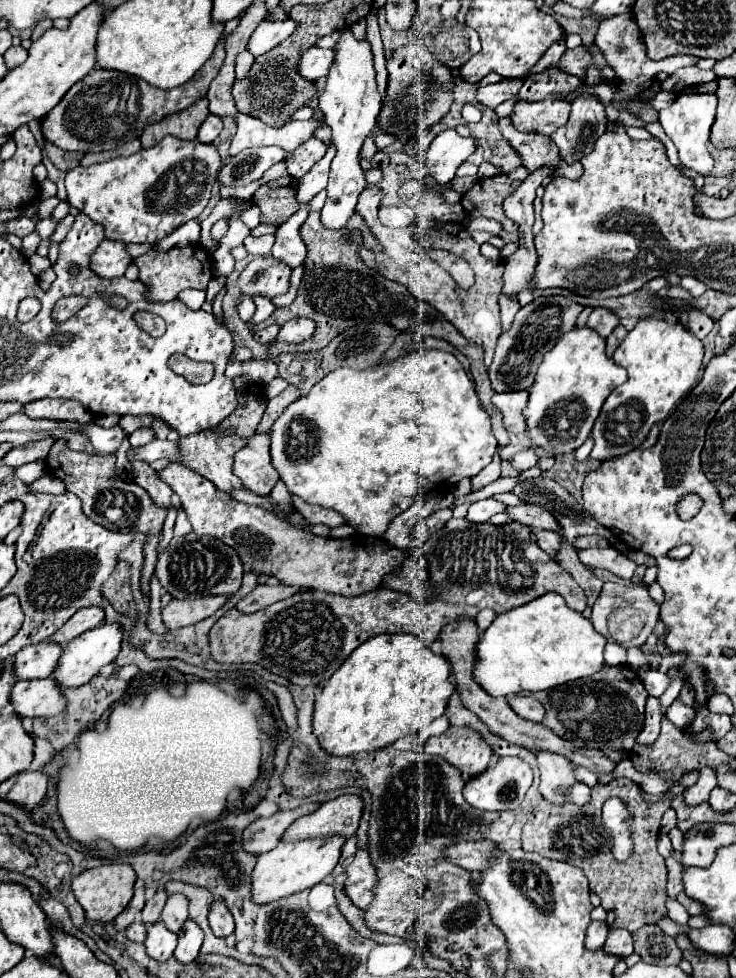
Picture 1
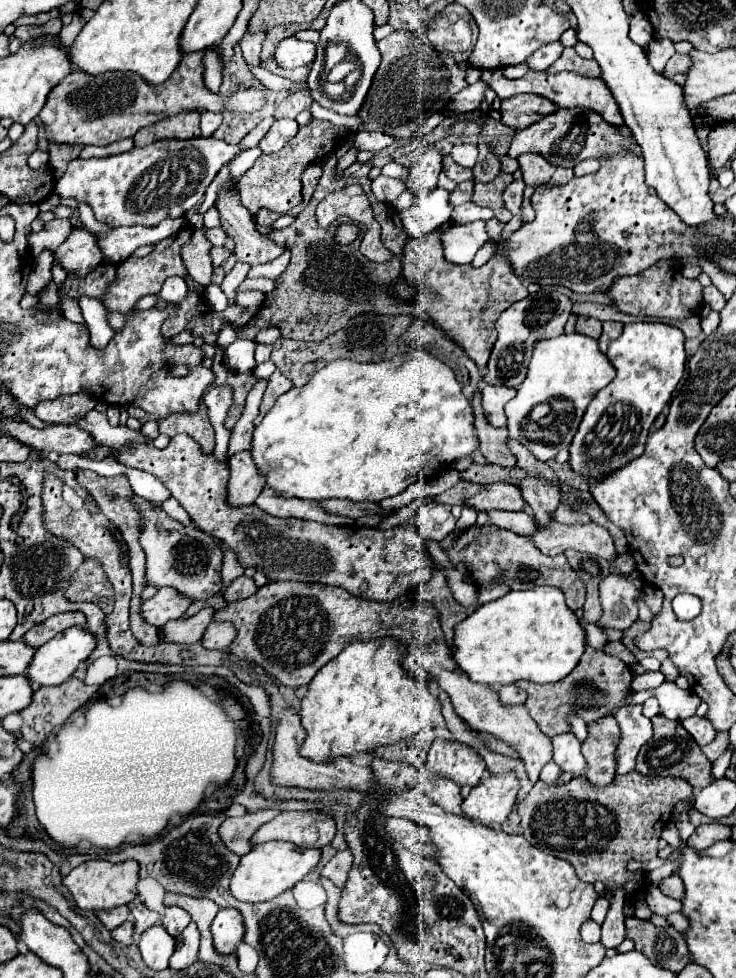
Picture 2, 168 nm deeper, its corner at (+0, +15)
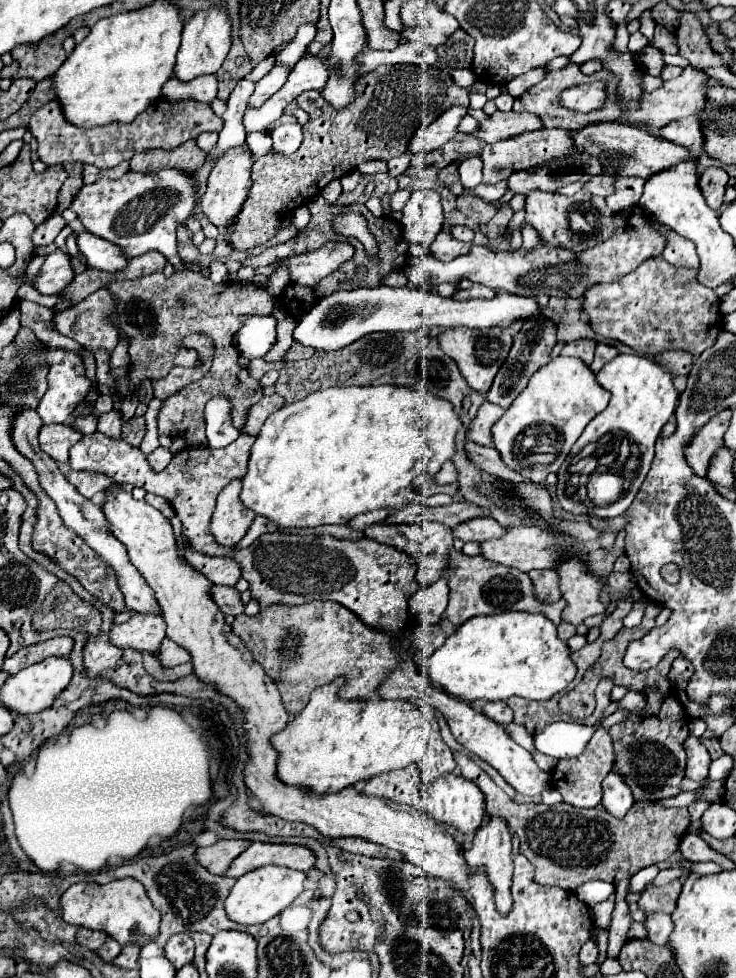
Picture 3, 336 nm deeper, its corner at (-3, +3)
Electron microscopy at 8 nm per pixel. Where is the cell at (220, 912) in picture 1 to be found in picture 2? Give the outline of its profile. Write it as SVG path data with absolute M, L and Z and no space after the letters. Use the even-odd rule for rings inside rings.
M220 908L212 922L212 934L214 934L214 946L222 954L236 952L236 946L242 940L244 924L242 914L234 908Z

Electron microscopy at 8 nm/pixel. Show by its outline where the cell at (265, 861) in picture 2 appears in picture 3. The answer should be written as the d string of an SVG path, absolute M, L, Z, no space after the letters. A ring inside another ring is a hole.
M269 866L269 868L259 868L255 872L247 872L245 876L237 878L235 886L231 888L225 900L225 914L229 920L245 926L267 922L273 916L281 914L305 890L303 882L305 882L305 874L289 868Z

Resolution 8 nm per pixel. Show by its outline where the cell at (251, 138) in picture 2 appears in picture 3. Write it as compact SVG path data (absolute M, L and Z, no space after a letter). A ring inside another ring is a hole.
M165 168L153 176L127 172L119 180L101 178L97 184L83 186L77 194L77 200L73 200L71 210L77 214L89 234L119 246L127 260L157 250L177 272L181 272L185 268L177 254L175 230L189 218L195 206L195 190L195 180L191 176L185 180L185 176L173 168Z

